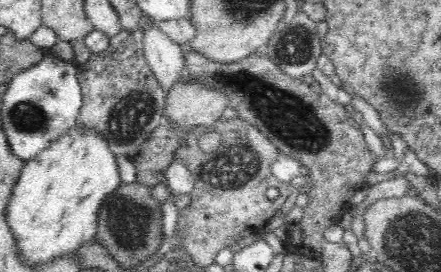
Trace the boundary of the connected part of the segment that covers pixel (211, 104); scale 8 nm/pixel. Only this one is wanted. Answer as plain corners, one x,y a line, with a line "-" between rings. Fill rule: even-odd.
178,81
167,92
165,120
176,123
184,131
192,131
201,126
209,127
222,119
222,114
228,105
230,100
224,93
216,92
202,84

